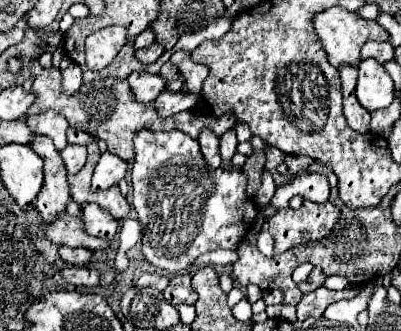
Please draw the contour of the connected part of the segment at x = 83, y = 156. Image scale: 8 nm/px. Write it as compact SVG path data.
M67 144L67 148L61 150L61 158L65 162L67 174L77 174L85 160L87 160L87 148L85 146L75 146L75 144Z

